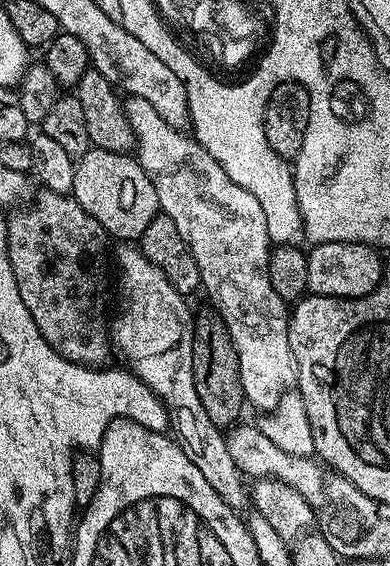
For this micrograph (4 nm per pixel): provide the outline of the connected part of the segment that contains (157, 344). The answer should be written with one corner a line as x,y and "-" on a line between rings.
121,243
115,249
115,265
121,268
121,278
117,281
117,293
121,298
117,301
117,318
111,321
111,341
119,352
125,356
124,364
141,380
142,385
146,385
154,395
165,404
165,410
169,413
169,423
172,436
178,445
199,467
202,475
206,476
207,483
219,491
221,498
238,511
244,510
244,505
248,506
251,501
251,493
247,488
246,478
241,469
235,467
235,459
231,459
231,451
225,442
226,434
215,423
211,423
211,418
207,416
207,411
203,403
199,400
199,391
195,391
195,375
193,374
193,322
195,320
194,310
189,310
186,298
171,283
167,283
167,275
155,267
143,255
140,247
133,243

